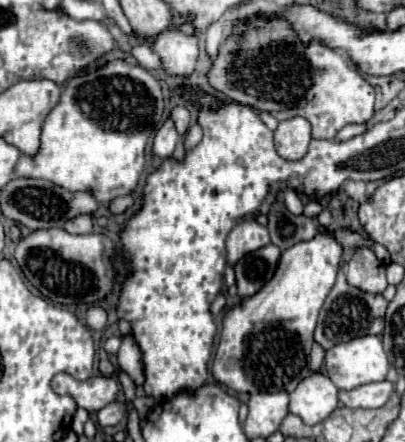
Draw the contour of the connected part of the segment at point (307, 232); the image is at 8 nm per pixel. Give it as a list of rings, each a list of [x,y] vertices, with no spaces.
[[[280,198],[272,204],[272,210],[268,214],[268,232],[270,232],[272,244],[276,244],[278,248],[286,250],[298,242],[312,240],[318,232],[316,228],[318,228],[316,222],[312,224],[310,218],[288,214]]]

